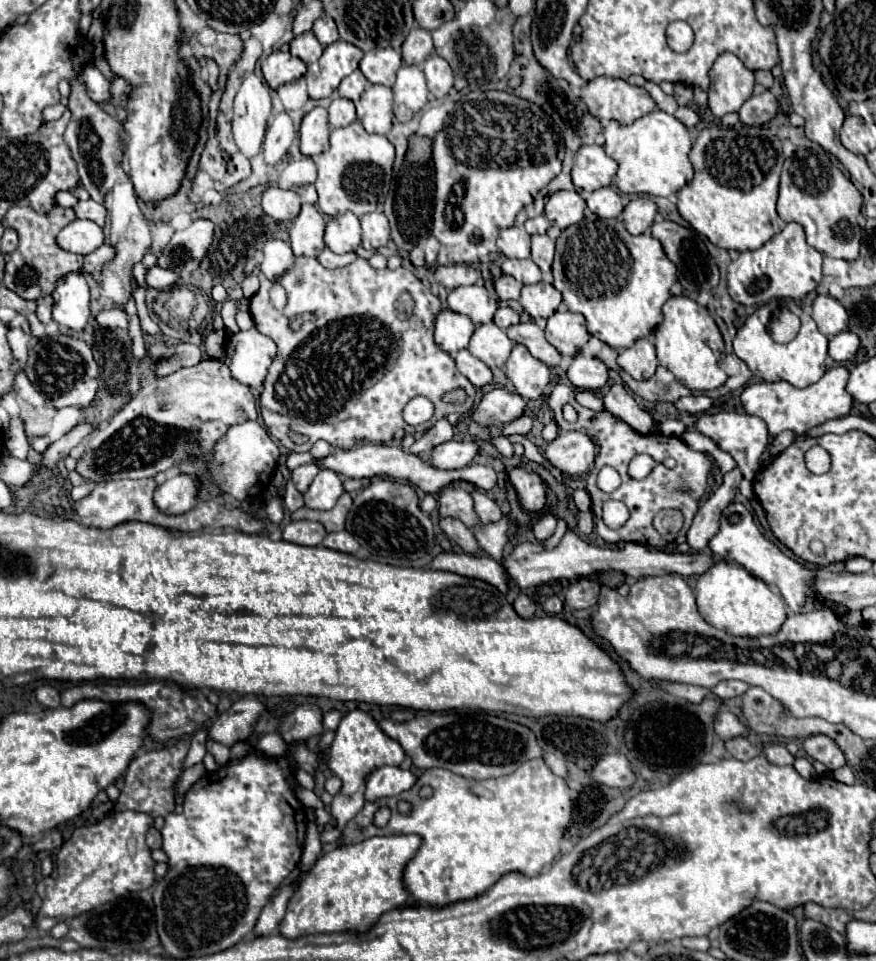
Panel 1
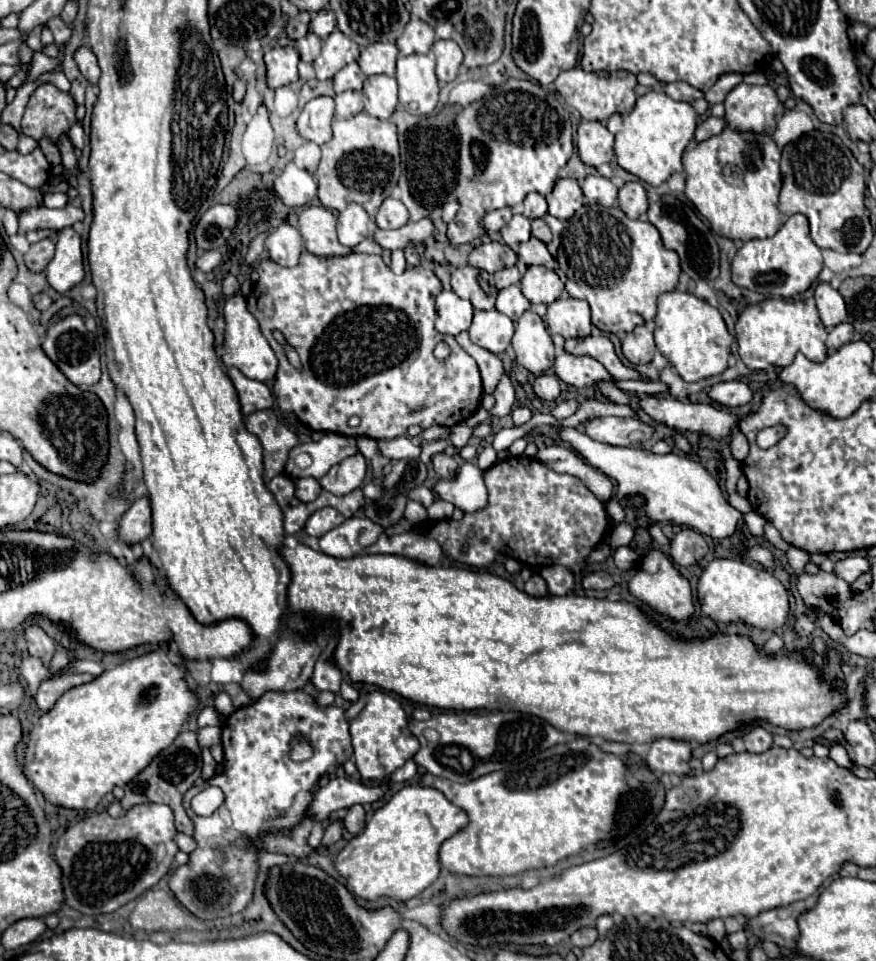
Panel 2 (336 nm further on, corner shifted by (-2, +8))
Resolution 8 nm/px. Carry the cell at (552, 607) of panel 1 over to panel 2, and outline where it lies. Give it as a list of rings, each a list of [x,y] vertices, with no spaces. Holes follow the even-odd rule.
[[[549,565],[541,571],[541,577],[549,585],[551,595],[567,595],[573,589],[573,573],[563,565]]]

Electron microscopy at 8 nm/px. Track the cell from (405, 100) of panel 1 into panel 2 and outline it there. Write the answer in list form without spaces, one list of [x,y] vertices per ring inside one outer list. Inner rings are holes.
[[[399,55],[397,59],[397,75],[399,83],[399,107],[411,115],[429,115],[437,105],[439,85],[435,77],[435,59],[429,55]]]

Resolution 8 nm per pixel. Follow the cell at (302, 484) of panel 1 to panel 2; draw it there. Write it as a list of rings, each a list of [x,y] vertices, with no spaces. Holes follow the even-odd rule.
[[[305,477],[305,479],[297,479],[295,481],[295,497],[303,503],[309,503],[309,501],[315,501],[317,495],[319,495],[321,487],[319,487],[319,481],[313,479],[313,477]]]

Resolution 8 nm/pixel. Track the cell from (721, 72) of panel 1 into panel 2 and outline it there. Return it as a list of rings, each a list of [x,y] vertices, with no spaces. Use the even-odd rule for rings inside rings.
[[[739,83],[733,87],[725,99],[725,119],[731,129],[735,131],[755,131],[755,133],[767,133],[771,135],[775,131],[777,121],[783,115],[783,103],[777,99],[775,89],[771,85],[747,85]]]

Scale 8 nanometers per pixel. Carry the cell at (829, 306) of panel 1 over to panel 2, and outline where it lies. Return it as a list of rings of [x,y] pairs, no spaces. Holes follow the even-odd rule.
[[[819,283],[815,289],[815,303],[821,315],[821,321],[827,329],[843,323],[847,317],[847,307],[839,291],[835,291],[829,283]]]

